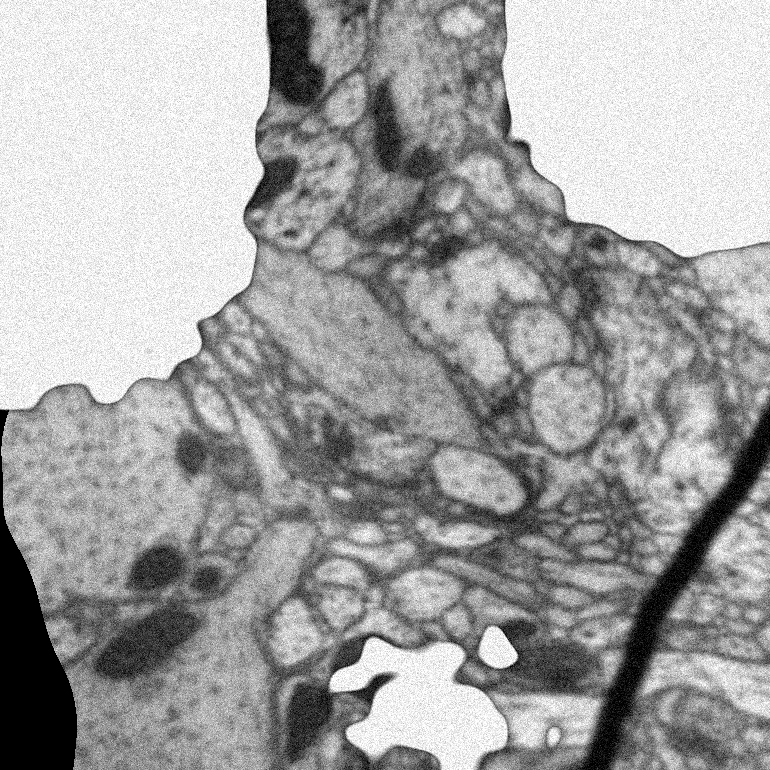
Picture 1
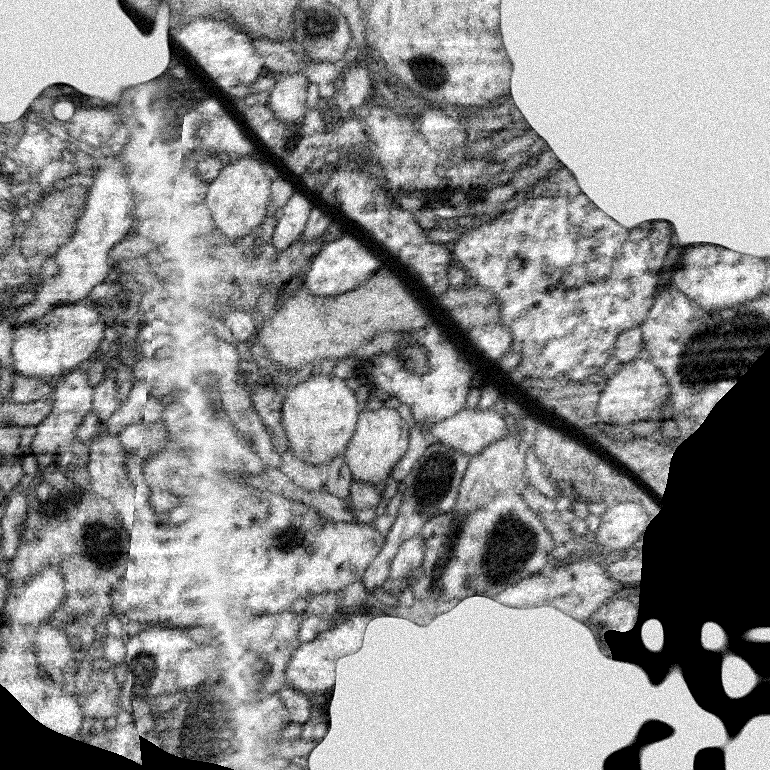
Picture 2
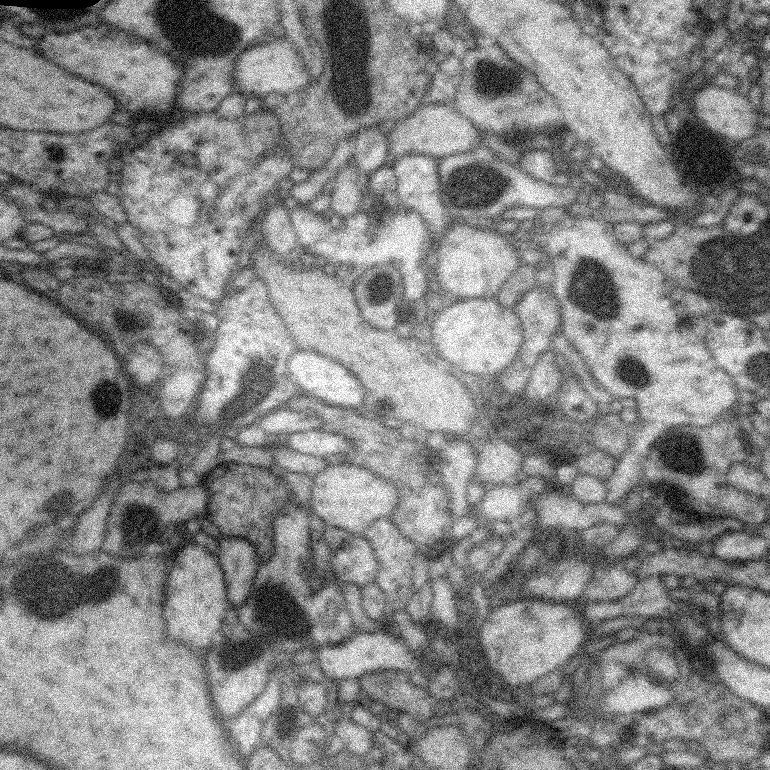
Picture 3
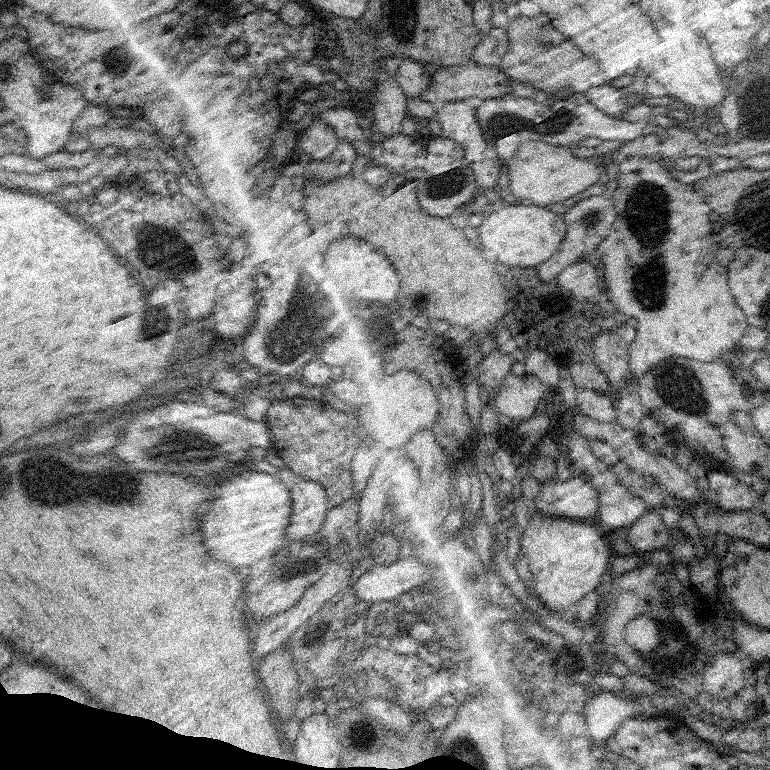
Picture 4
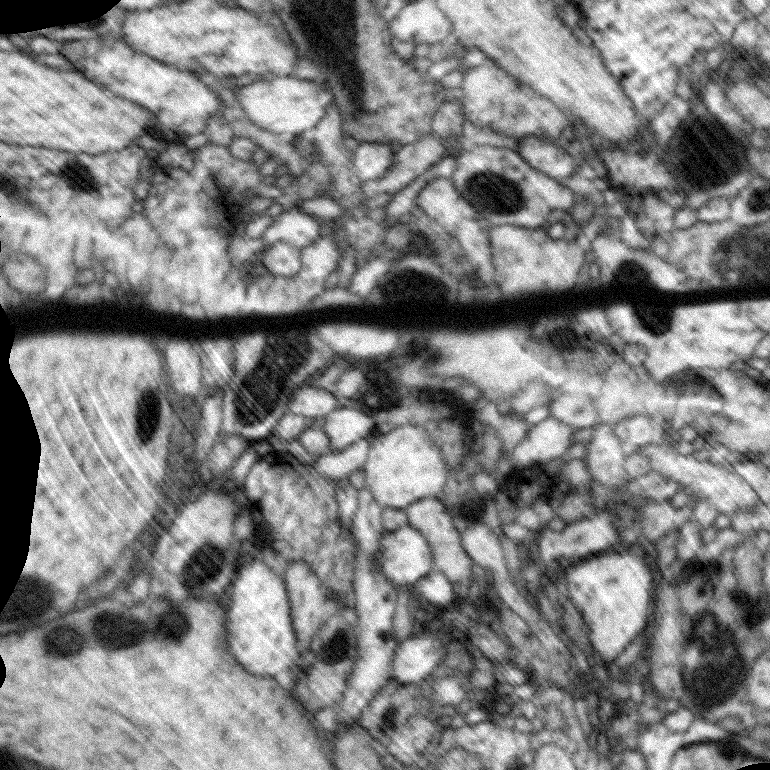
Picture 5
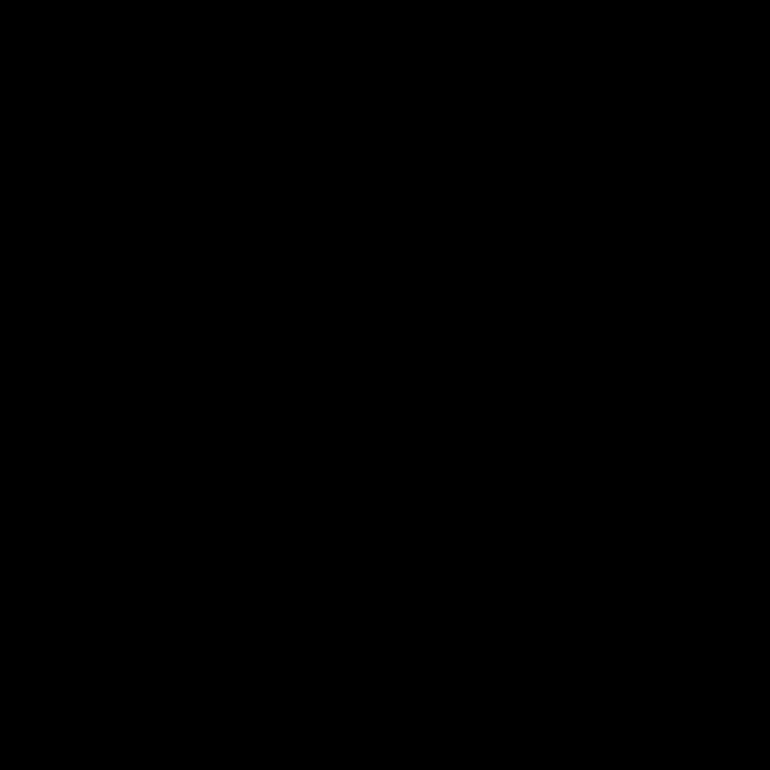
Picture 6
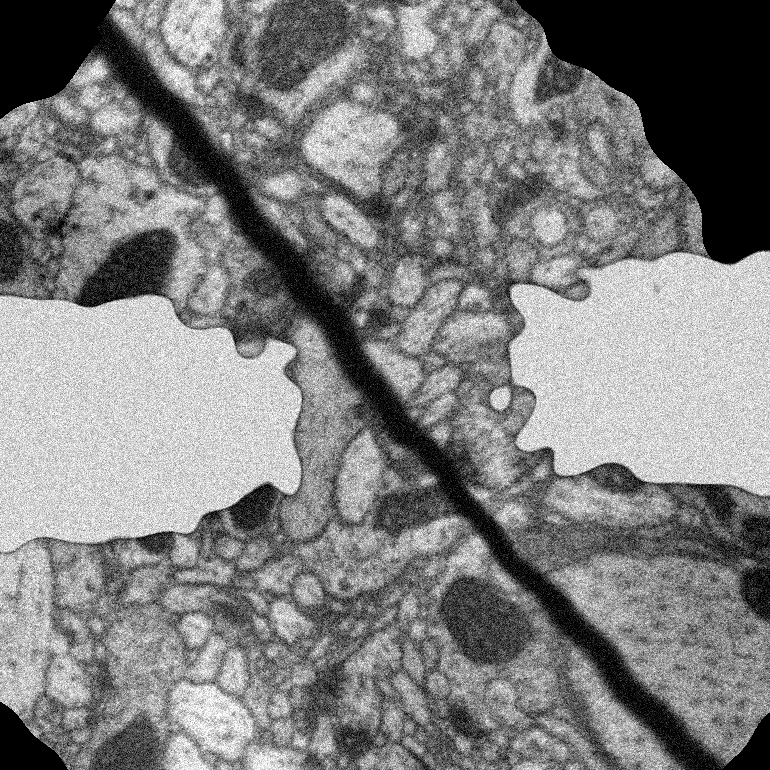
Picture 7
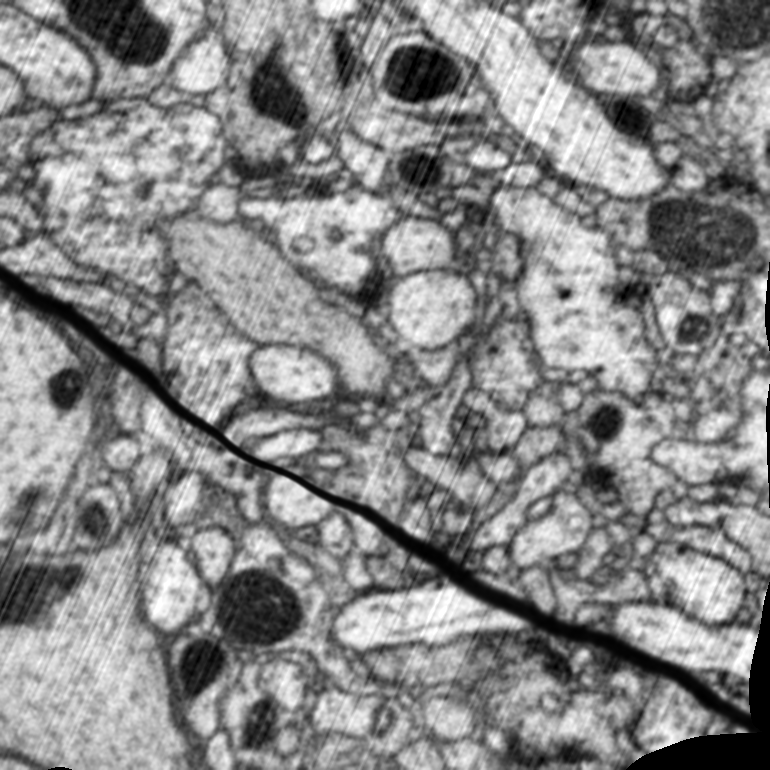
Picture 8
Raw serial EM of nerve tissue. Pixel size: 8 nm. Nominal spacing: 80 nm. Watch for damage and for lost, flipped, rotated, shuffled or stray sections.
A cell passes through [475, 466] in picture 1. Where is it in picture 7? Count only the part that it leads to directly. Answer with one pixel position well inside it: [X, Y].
[361, 466]

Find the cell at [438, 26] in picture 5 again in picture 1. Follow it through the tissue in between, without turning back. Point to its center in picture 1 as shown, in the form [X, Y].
[465, 22]

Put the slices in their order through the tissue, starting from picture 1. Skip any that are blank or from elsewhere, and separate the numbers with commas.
1, 8, 2, 3, 4, 5, 7

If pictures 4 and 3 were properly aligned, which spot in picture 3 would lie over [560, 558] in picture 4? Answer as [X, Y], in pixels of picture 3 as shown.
[527, 644]

